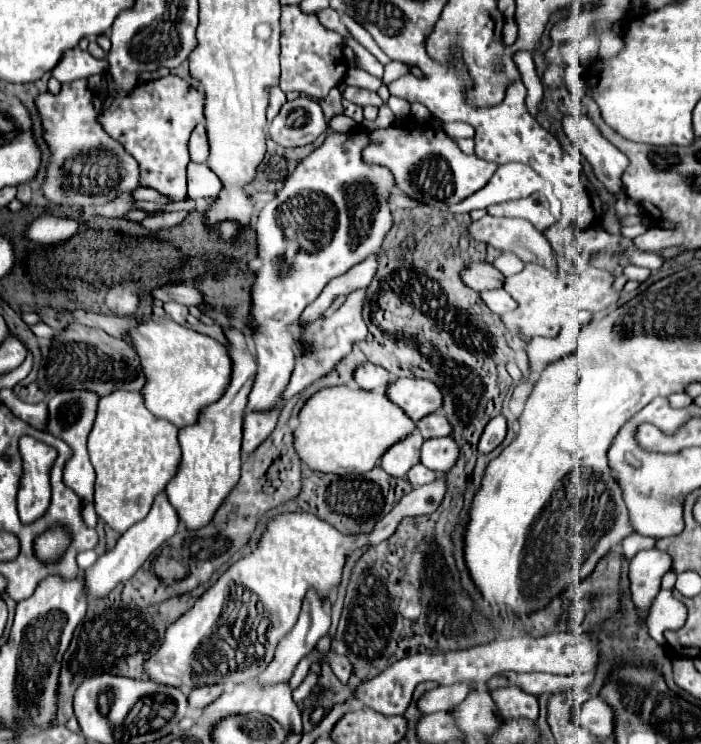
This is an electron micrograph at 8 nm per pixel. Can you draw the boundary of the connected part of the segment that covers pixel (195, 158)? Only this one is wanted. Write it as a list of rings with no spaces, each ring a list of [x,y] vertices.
[[[204,124],[196,126],[192,136],[190,136],[190,158],[192,162],[206,162],[208,158],[208,140],[206,140],[206,130]]]

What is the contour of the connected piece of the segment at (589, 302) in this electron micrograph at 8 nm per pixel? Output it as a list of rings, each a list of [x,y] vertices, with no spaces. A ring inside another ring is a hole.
[[[526,264],[520,274],[514,274],[504,282],[506,292],[510,292],[510,296],[518,302],[518,308],[514,312],[502,314],[502,322],[508,330],[520,334],[522,338],[534,338],[534,336],[554,338],[558,336],[558,332],[559,334],[572,332],[573,324],[586,325],[592,320],[594,313],[591,312],[601,312],[616,305],[619,294],[612,290],[612,282],[614,276],[610,272],[598,270],[594,266],[588,268],[586,272],[576,270],[570,274],[552,272],[542,266]]]

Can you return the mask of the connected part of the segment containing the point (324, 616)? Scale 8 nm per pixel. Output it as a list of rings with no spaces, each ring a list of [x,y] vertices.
[[[308,590],[304,602],[302,602],[302,612],[300,612],[300,618],[296,622],[296,626],[280,640],[278,644],[278,650],[276,650],[276,656],[272,660],[272,664],[262,672],[260,676],[260,682],[262,684],[274,684],[274,682],[288,682],[290,674],[294,672],[294,666],[314,650],[316,642],[328,634],[330,630],[330,602],[326,598],[322,598],[316,590]]]

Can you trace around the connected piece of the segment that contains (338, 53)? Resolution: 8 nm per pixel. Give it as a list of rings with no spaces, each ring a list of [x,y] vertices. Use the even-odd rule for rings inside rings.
[[[282,6],[280,16],[280,88],[282,92],[298,90],[312,98],[326,98],[330,88],[338,86],[346,74],[346,62],[342,58],[344,38],[320,24],[316,16],[302,14],[298,6]]]

